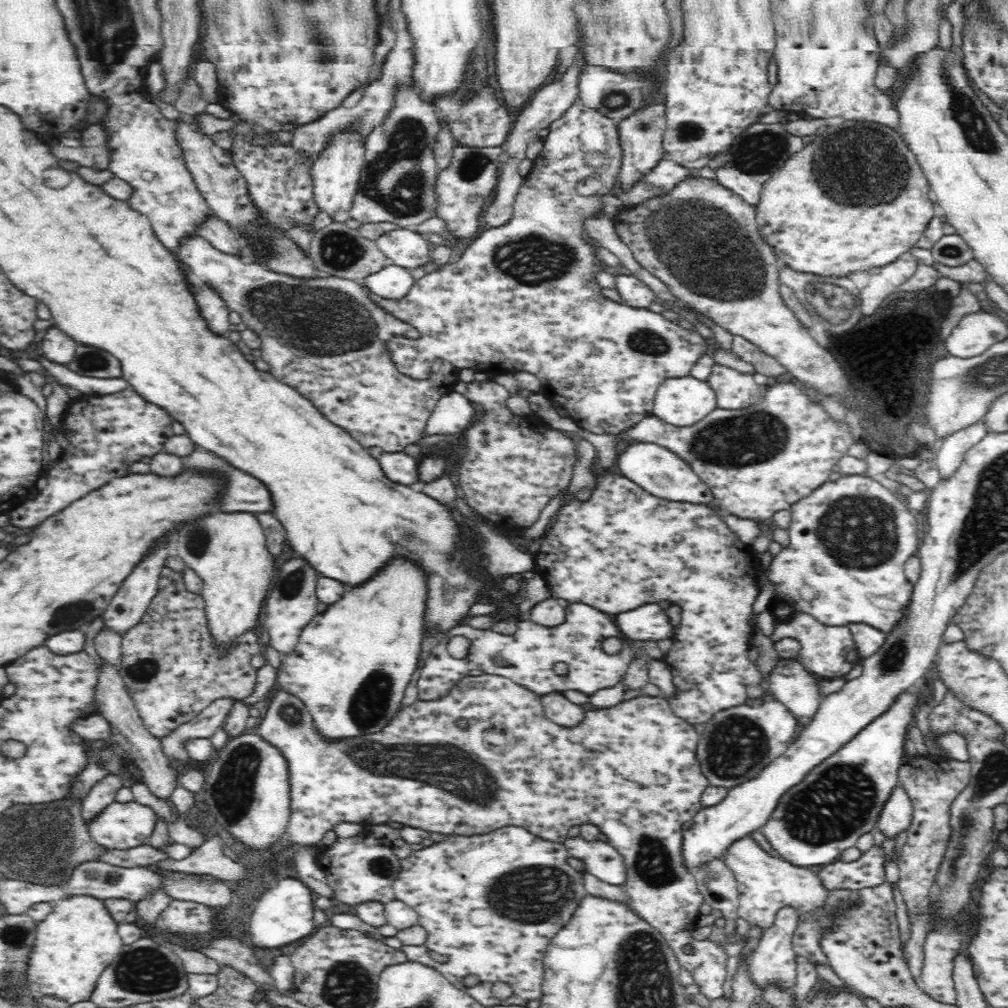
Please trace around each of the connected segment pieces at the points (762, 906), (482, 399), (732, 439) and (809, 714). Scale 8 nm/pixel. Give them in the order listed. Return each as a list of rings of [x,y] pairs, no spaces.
[[[752,836],[741,838],[732,843],[722,856],[727,868],[736,880],[736,899],[738,899],[737,918],[744,918],[751,928],[766,930],[773,925],[780,909],[792,908],[796,911],[796,928],[790,933],[790,948],[796,956],[803,956],[812,964],[829,964],[820,941],[835,929],[840,920],[856,910],[863,901],[857,892],[856,898],[842,900],[834,910],[826,912],[826,898],[830,887],[823,885],[818,875],[807,867],[800,868],[771,856],[762,849]]]
[[[474,380],[467,386],[468,390],[464,396],[479,408],[479,415],[464,431],[466,452],[457,471],[458,488],[462,490],[462,498],[468,506],[478,514],[490,518],[498,527],[507,528],[512,524],[524,530],[530,528],[551,499],[568,486],[578,446],[566,433],[543,424],[536,416],[525,418],[510,413],[505,401],[511,394],[502,385],[491,380],[486,383]]]
[[[794,383],[772,384],[764,391],[761,403],[742,409],[714,409],[707,417],[692,426],[666,425],[664,421],[650,416],[643,418],[629,428],[625,434],[632,442],[652,442],[668,448],[686,460],[692,470],[700,476],[702,482],[708,484],[712,500],[716,500],[716,508],[726,510],[726,514],[734,514],[738,518],[751,518],[764,521],[770,519],[778,510],[804,498],[809,491],[822,482],[833,478],[832,468],[848,452],[848,446],[855,442],[846,424],[834,424],[828,413],[816,399],[810,398],[804,390]]]
[[[780,658],[765,685],[772,690],[771,698],[797,718],[811,719],[822,701],[820,693],[816,693],[816,681],[795,659]]]

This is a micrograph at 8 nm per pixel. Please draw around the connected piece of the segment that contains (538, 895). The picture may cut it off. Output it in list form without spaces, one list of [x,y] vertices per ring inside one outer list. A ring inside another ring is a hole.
[[[505,826],[480,836],[446,836],[446,840],[416,850],[412,856],[404,858],[402,870],[392,883],[394,896],[418,912],[418,924],[428,932],[422,947],[402,948],[407,960],[436,969],[485,1007],[524,1006],[528,1000],[540,999],[545,971],[542,964],[544,951],[552,936],[568,922],[580,898],[587,893],[581,874],[564,860],[568,854],[564,845],[554,844],[519,826]],[[431,951],[446,956],[446,962],[432,959]],[[470,974],[480,978],[479,985],[464,985],[462,980]],[[495,982],[506,982],[513,990],[512,995],[504,1000],[494,997],[492,986]]]

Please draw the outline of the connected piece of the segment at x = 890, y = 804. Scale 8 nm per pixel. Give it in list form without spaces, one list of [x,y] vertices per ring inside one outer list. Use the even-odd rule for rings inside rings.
[[[898,780],[896,786],[892,786],[892,792],[890,792],[889,798],[876,820],[876,826],[886,837],[896,838],[910,825],[912,806],[908,793]]]

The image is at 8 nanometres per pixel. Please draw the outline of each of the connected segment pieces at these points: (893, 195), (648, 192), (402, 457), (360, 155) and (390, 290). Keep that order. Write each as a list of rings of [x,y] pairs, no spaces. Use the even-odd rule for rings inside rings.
[[[850,120],[850,122],[842,122],[838,126],[826,126],[816,135],[805,139],[804,146],[792,153],[792,156],[784,162],[784,166],[778,168],[772,174],[772,178],[766,180],[755,212],[762,238],[773,248],[776,257],[780,258],[784,265],[788,264],[788,267],[802,273],[811,273],[824,277],[840,277],[859,271],[870,272],[876,267],[884,267],[886,264],[900,258],[920,240],[924,229],[928,226],[932,217],[938,213],[938,210],[930,198],[929,182],[916,160],[916,155],[908,148],[901,132],[878,122]]]
[[[664,158],[652,172],[644,175],[630,192],[620,195],[619,198],[625,208],[634,208],[650,201],[651,198],[666,196],[679,182],[690,176],[689,168]]]
[[[383,452],[378,458],[384,474],[402,485],[420,485],[418,463],[414,457],[403,452]]]
[[[340,133],[334,136],[331,144],[319,154],[311,166],[312,202],[320,212],[328,214],[334,222],[344,223],[350,218],[351,204],[356,196],[360,168],[364,162],[364,148],[365,145],[356,137]]]
[[[388,264],[380,271],[364,278],[361,284],[378,297],[400,299],[408,293],[408,290],[411,290],[414,282],[410,270]]]

